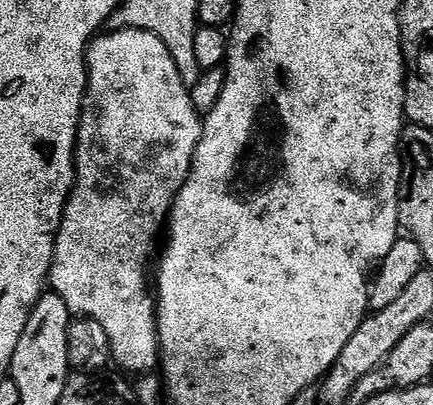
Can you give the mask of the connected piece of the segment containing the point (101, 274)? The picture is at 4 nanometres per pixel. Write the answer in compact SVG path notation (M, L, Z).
M140 29L110 30L98 34L92 38L87 49L87 91L83 97L81 119L77 131L77 143L75 144L75 186L67 200L67 206L61 219L61 227L55 236L55 250L53 251L53 263L51 264L50 288L69 307L73 315L80 317L92 317L105 327L105 335L109 335L111 344L111 356L114 364L120 365L128 374L143 375L160 364L159 356L159 319L157 316L157 297L154 292L147 290L147 264L151 261L151 252L155 249L155 236L168 224L171 207L175 197L185 179L189 177L191 163L197 143L203 138L204 118L193 107L189 87L181 79L177 65L169 53L168 47L152 32Z

